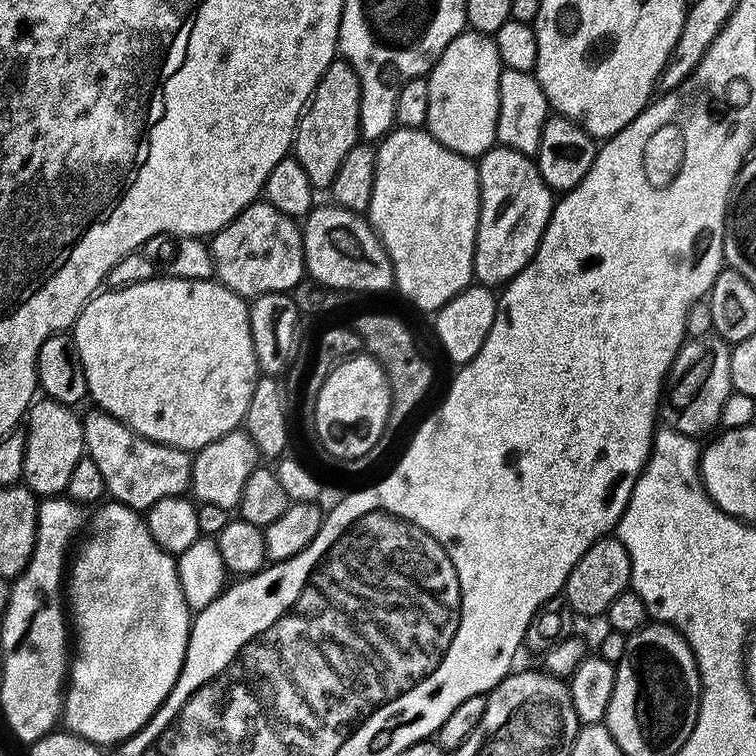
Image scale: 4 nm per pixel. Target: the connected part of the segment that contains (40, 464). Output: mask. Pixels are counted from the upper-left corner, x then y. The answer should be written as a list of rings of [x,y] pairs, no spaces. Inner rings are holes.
[[[40,398],[26,413],[28,432],[24,439],[23,483],[36,493],[37,497],[47,498],[67,493],[68,483],[74,474],[74,466],[86,455],[84,451],[84,426],[73,409],[56,400]]]

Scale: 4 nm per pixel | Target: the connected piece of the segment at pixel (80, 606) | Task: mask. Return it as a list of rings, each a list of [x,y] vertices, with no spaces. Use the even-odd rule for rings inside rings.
[[[115,502],[105,503],[100,510],[101,512],[93,520],[91,517],[90,531],[79,541],[78,547],[75,549],[74,559],[70,564],[70,575],[66,580],[66,604],[70,609],[70,624],[74,629],[74,659],[71,661],[66,681],[62,724],[67,731],[86,738],[92,744],[97,746],[112,744],[111,746],[116,746],[125,740],[129,740],[131,736],[135,736],[148,723],[148,719],[160,709],[164,704],[164,699],[170,694],[173,686],[176,685],[176,679],[182,670],[184,655],[188,649],[190,611],[179,582],[177,557],[171,552],[162,550],[158,546],[158,542],[154,542],[154,538],[148,529],[147,519],[137,509],[128,508],[125,504]]]

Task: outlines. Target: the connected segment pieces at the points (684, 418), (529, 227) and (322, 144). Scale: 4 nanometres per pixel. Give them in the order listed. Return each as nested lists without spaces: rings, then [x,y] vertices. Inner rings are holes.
[[[715,334],[685,339],[674,358],[666,381],[667,423],[676,432],[703,438],[722,418],[722,406],[733,392],[731,351],[727,340]]]
[[[535,163],[480,164],[480,221],[476,227],[475,279],[484,286],[507,285],[534,258],[548,220],[554,193]]]
[[[343,58],[333,60],[318,82],[308,107],[304,109],[296,125],[294,159],[306,170],[313,189],[331,189],[334,174],[342,166],[342,158],[350,154],[352,145],[357,143],[360,126],[360,79],[356,71]]]

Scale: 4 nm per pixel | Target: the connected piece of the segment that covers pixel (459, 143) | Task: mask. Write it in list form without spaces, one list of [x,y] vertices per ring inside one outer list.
[[[465,30],[452,39],[426,77],[430,90],[426,128],[438,143],[469,158],[491,150],[497,143],[501,71],[502,61],[491,35]]]

